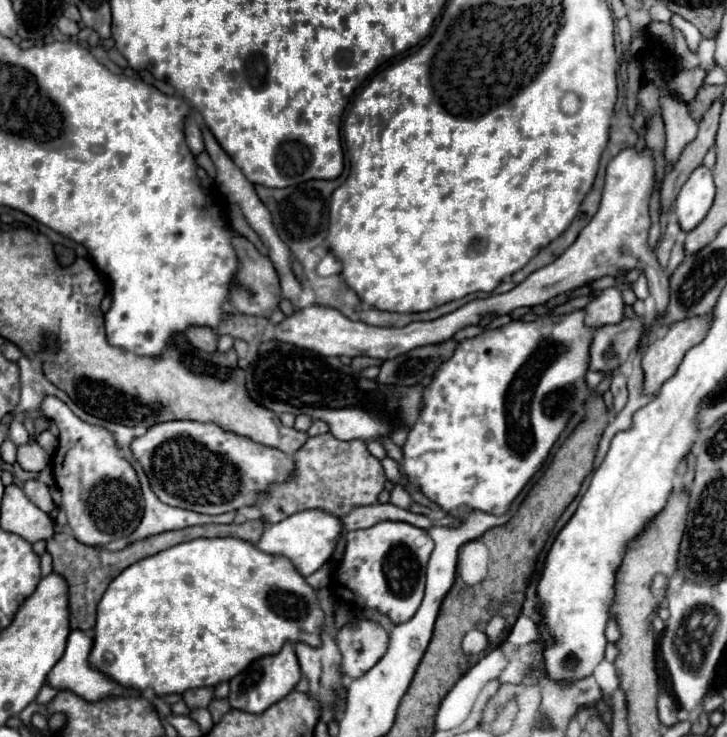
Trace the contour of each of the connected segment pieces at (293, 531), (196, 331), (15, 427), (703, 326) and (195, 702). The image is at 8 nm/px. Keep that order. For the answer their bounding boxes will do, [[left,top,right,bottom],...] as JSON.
[[257,509,341,577],[187,327,217,353],[9,421,29,445],[641,315,711,395],[183,687,213,709]]

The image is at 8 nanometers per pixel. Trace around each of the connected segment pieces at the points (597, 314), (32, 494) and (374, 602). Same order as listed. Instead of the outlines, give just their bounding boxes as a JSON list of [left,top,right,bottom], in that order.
[[585,287,625,327],[23,481,55,515],[335,521,433,625]]

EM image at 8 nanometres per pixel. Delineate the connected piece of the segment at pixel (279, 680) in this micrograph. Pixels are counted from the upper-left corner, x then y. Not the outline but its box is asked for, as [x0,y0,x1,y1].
[227,643,301,713]

